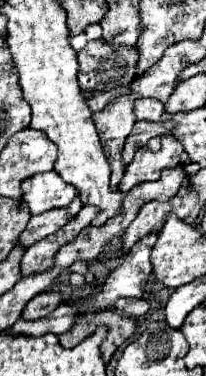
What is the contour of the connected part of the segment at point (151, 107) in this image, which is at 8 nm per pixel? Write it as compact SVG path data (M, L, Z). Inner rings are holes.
M137 98L135 100L135 118L137 120L169 120L165 104L155 98Z

